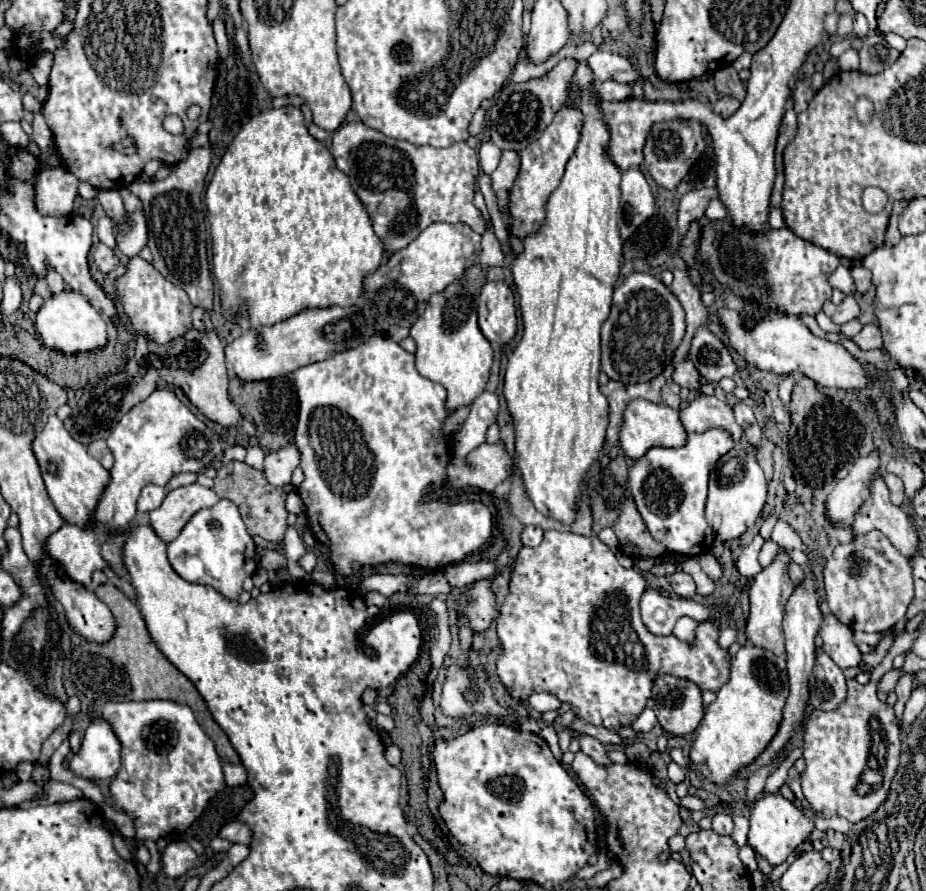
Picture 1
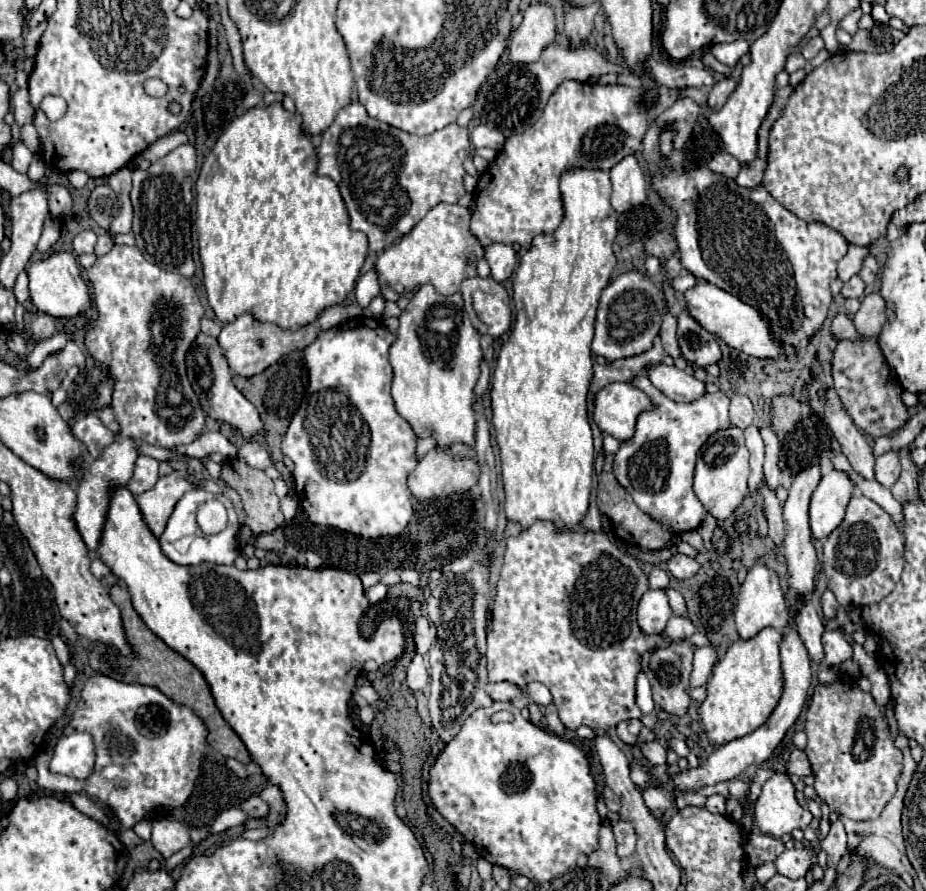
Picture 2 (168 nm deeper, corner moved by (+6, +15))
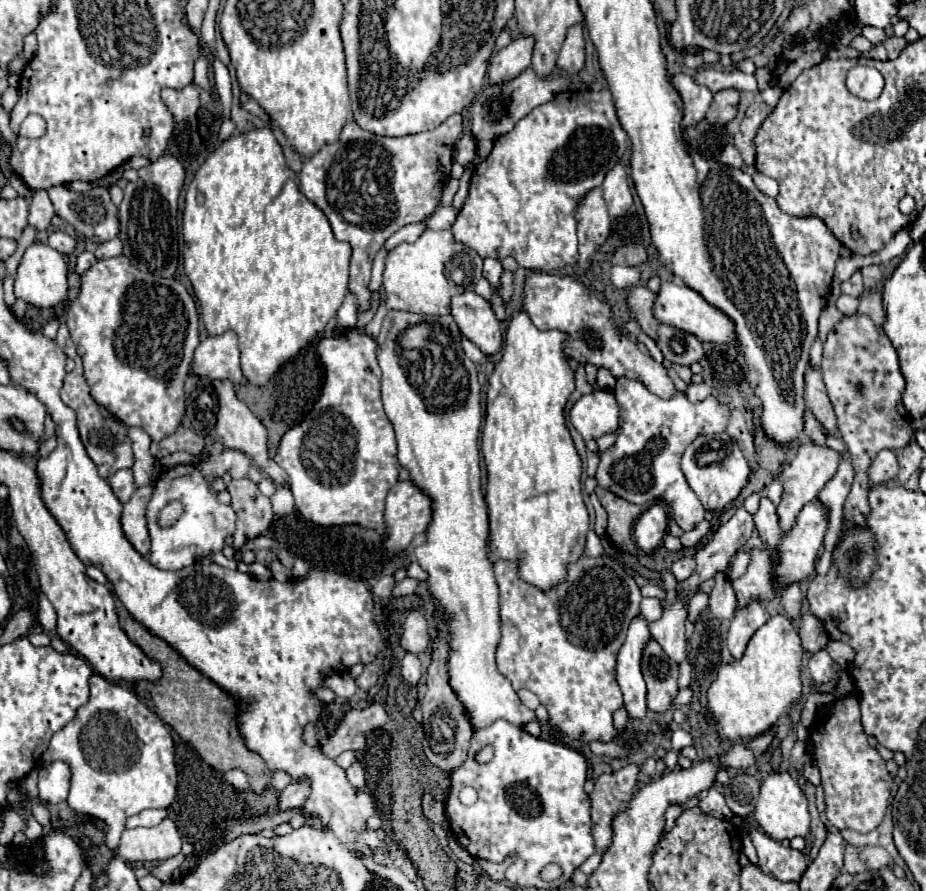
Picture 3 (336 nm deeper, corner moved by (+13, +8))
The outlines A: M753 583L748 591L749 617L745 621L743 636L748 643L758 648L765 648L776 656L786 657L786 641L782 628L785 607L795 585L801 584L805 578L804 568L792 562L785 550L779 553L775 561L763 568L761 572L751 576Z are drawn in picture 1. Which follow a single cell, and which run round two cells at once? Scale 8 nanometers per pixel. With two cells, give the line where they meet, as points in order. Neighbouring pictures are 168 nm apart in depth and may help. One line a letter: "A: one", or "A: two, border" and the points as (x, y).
A: two, border (791, 562), (786, 566), (786, 572), (794, 585)

